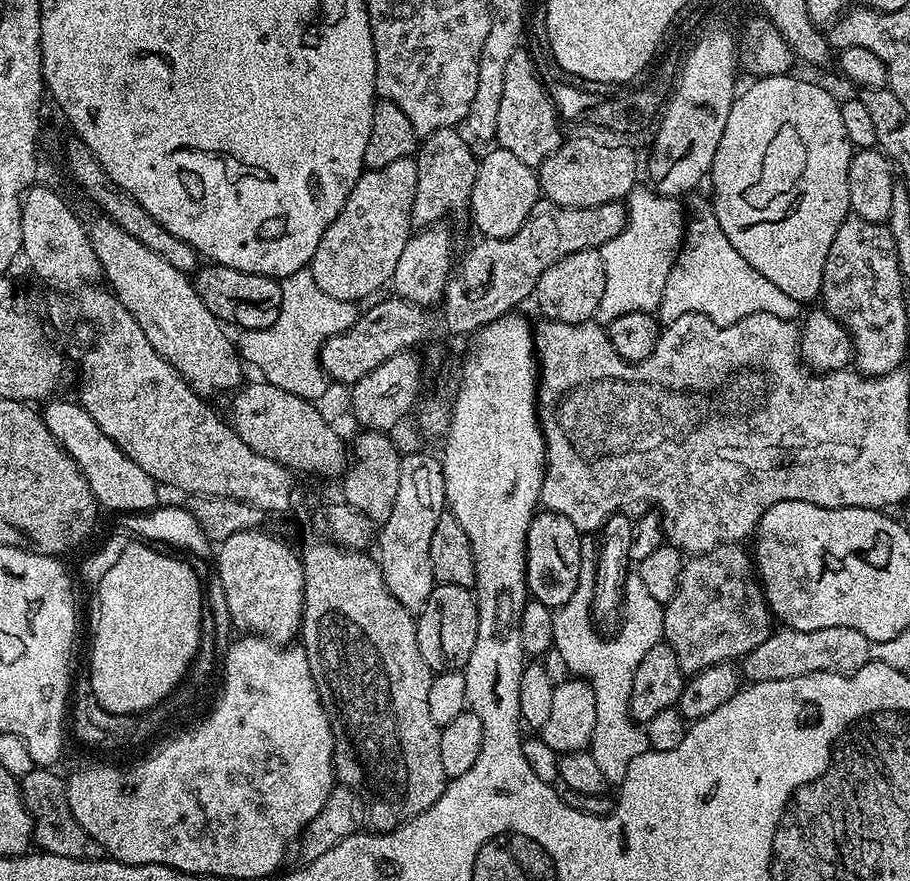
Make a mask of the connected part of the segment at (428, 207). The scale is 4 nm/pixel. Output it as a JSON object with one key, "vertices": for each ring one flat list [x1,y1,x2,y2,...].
{"vertices":[[456,128,434,130,434,134,419,141,414,156,418,170,418,190,414,190,413,225,439,224,445,219,443,216,452,216,463,208,465,211,471,205,478,156,477,153,472,153,467,142,469,143,465,133]]}

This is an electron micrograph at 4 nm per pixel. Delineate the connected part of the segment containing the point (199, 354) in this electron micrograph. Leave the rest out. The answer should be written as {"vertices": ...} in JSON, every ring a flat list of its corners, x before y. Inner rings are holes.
{"vertices":[[99,219,93,224,89,223,87,229,90,246,94,248,94,254,98,254,103,279,108,279,107,287,118,298,118,302,122,302,122,306,126,306,126,310,134,314,138,326,142,326,142,334,146,334,146,339,150,341,150,346,154,346,154,350,158,350,158,354,162,354,162,358,166,358,166,362,170,362,170,366,174,366,182,379,202,397,213,398,219,392,228,394,239,389,242,384,242,359,236,351,233,337,228,337,224,333,225,325,214,314,210,314,210,310,206,310,206,302,198,298,195,283,190,279,189,273,174,270,174,266,170,266,166,258,158,258,154,250,142,246,138,238,130,238,130,234,126,234,126,230,122,230,122,226,114,221]]}

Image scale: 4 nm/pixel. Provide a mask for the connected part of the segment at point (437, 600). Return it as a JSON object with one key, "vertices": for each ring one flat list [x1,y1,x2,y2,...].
{"vertices":[[436,584,426,606,416,616,418,650,433,673,462,670,470,662,470,653,478,638,478,606,472,588]]}

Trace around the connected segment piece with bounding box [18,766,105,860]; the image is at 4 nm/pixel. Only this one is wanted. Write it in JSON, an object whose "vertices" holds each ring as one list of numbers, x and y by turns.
{"vertices":[[33,766,30,774,19,777,18,783,20,785,20,797,24,800,26,810,32,819,32,839,39,851,49,852,62,858,74,858,75,860,98,860,105,855,104,847,98,842,94,842,94,838,90,838,86,834,86,830,82,830,82,826,78,826,74,814,70,814,70,806,64,789,65,781,56,777,51,767]]}

